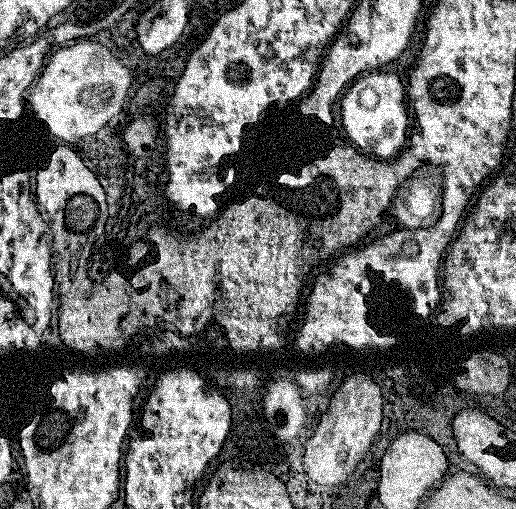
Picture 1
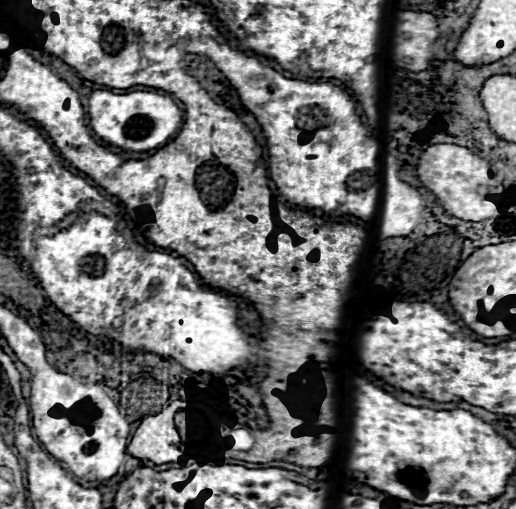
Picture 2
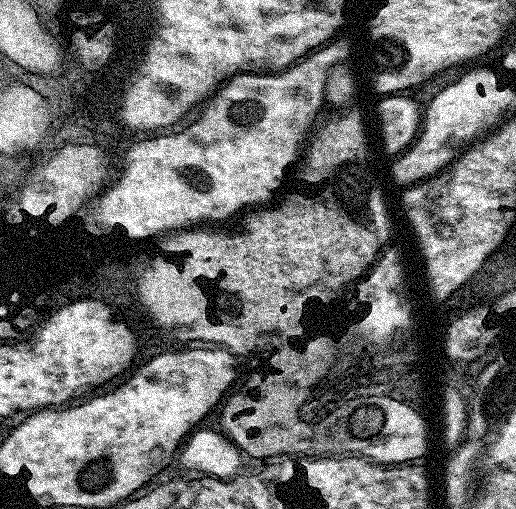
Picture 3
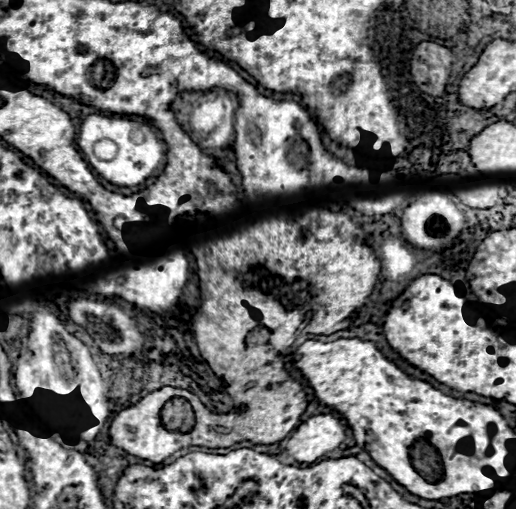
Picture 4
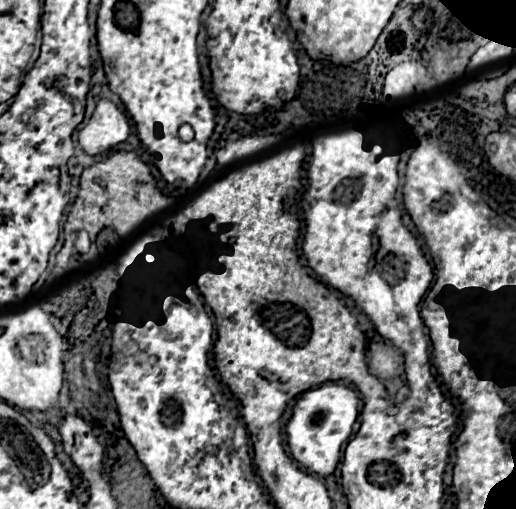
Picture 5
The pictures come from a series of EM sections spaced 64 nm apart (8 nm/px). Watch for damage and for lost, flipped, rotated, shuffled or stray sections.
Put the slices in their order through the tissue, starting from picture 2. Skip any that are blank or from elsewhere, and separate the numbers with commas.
2, 5, 3, 1, 4

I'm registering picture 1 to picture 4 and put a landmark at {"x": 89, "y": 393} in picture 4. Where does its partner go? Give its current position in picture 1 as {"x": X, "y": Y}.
{"x": 82, "y": 120}

